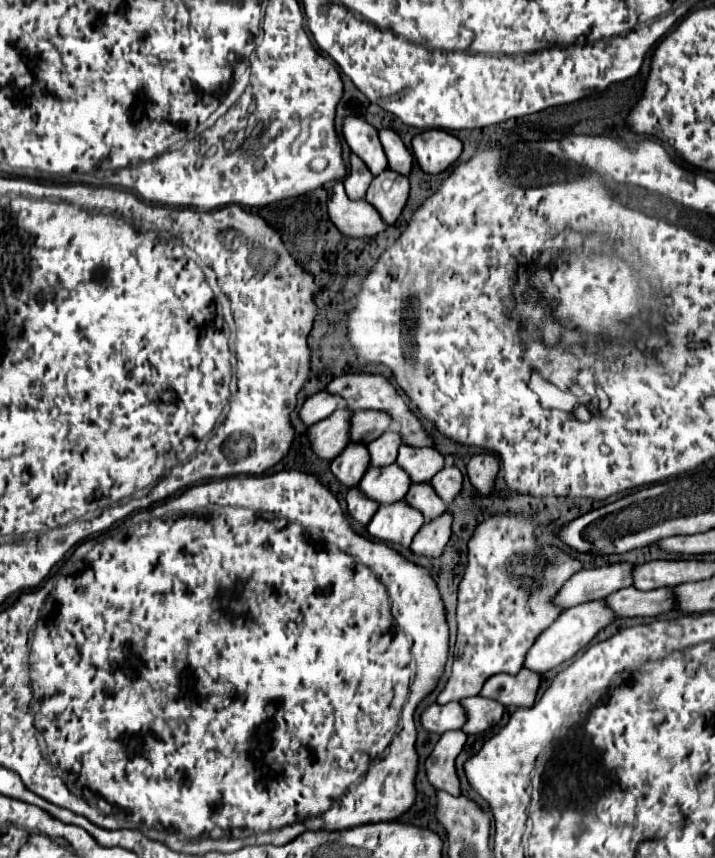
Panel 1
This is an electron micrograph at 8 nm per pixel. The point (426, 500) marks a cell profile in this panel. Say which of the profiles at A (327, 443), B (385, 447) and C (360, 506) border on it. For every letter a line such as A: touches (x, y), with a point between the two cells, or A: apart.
A: apart
B: apart
C: apart

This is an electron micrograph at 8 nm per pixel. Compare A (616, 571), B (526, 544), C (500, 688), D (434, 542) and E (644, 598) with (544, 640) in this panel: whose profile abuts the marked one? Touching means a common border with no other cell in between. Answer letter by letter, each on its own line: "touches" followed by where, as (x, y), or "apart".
A: touches (583, 602)
B: touches (537, 636)
C: touches (531, 670)
D: apart
E: touches (609, 609)

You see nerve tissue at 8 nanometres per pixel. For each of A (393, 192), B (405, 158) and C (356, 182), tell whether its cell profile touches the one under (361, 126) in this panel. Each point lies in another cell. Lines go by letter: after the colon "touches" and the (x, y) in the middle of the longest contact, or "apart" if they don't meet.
A: touches (381, 171)
B: touches (382, 149)
C: touches (364, 163)

